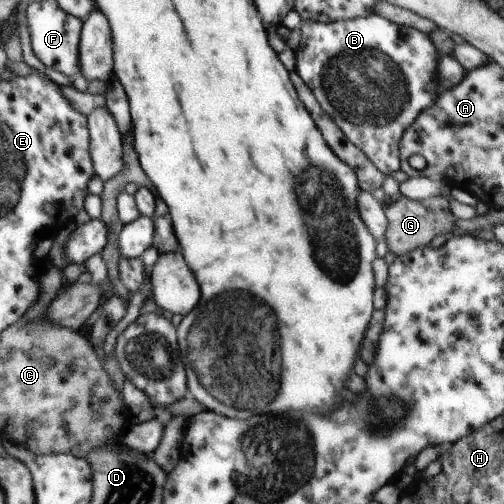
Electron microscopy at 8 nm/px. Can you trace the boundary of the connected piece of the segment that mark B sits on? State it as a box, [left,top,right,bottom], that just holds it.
[293,14,438,175]

